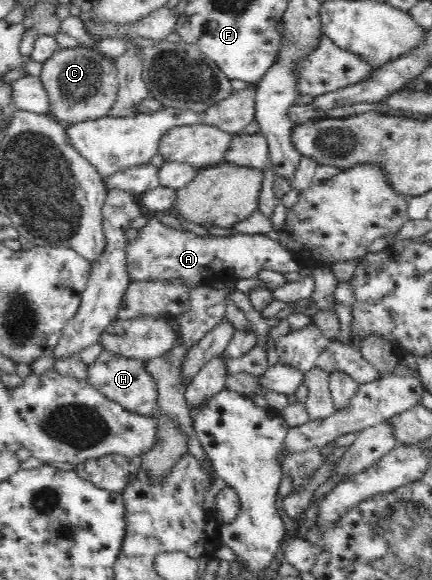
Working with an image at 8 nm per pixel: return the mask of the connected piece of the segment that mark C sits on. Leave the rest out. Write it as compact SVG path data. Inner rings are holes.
M78 46L55 50L43 62L39 78L49 100L47 115L65 125L99 120L107 116L119 91L118 72L113 60L95 47Z

